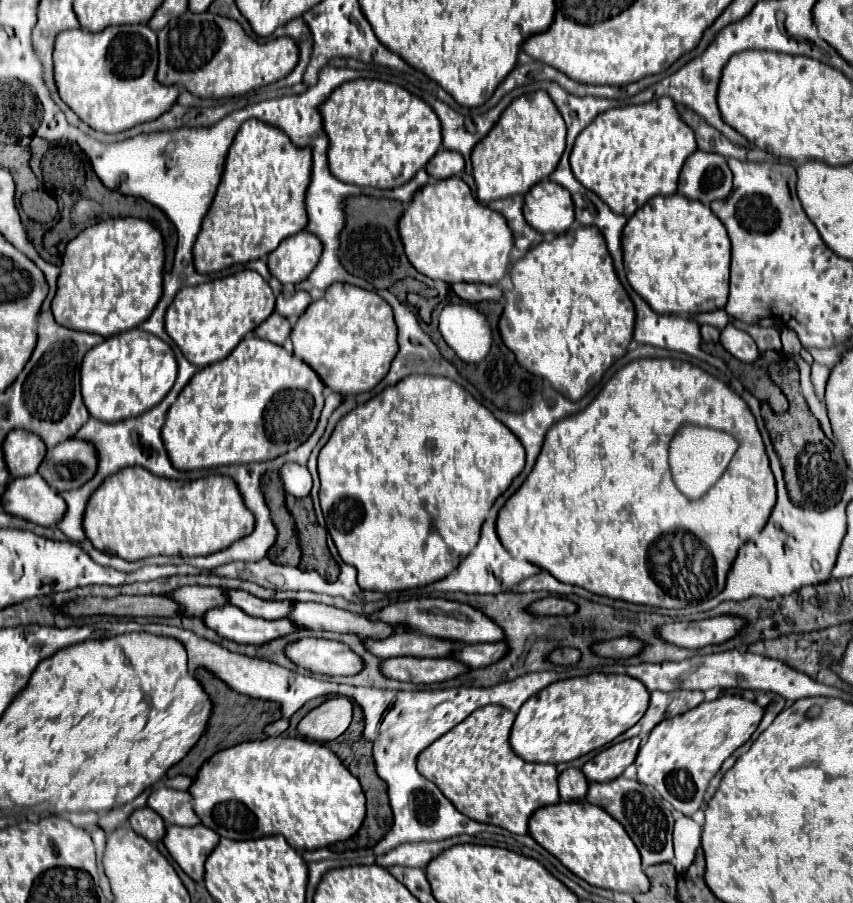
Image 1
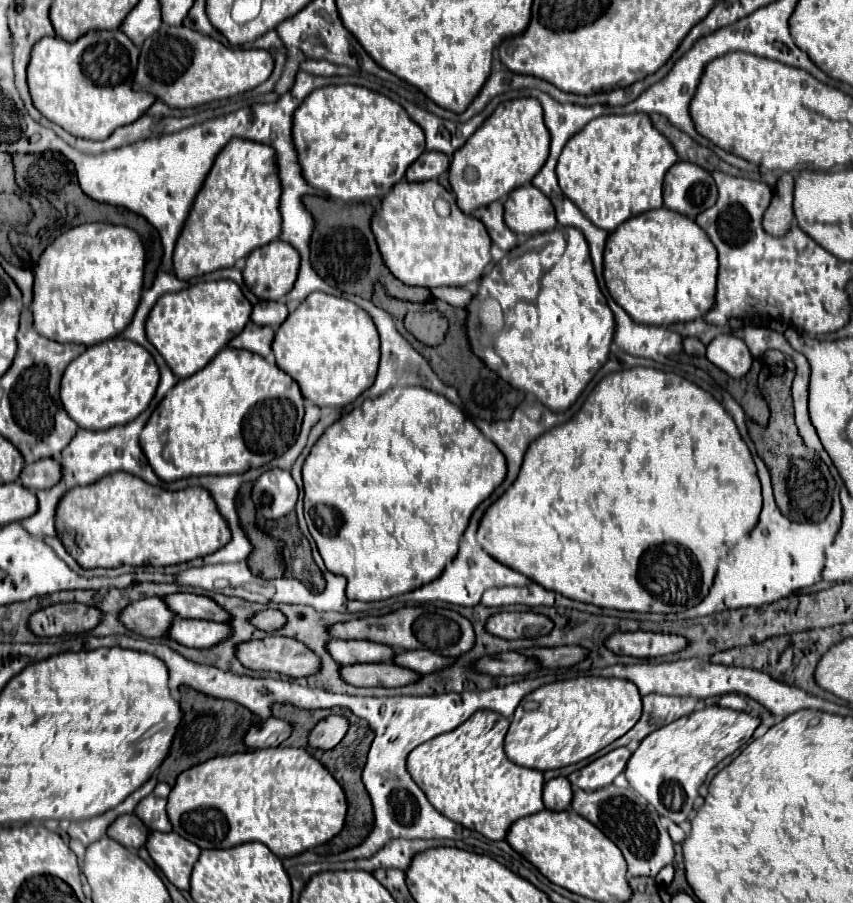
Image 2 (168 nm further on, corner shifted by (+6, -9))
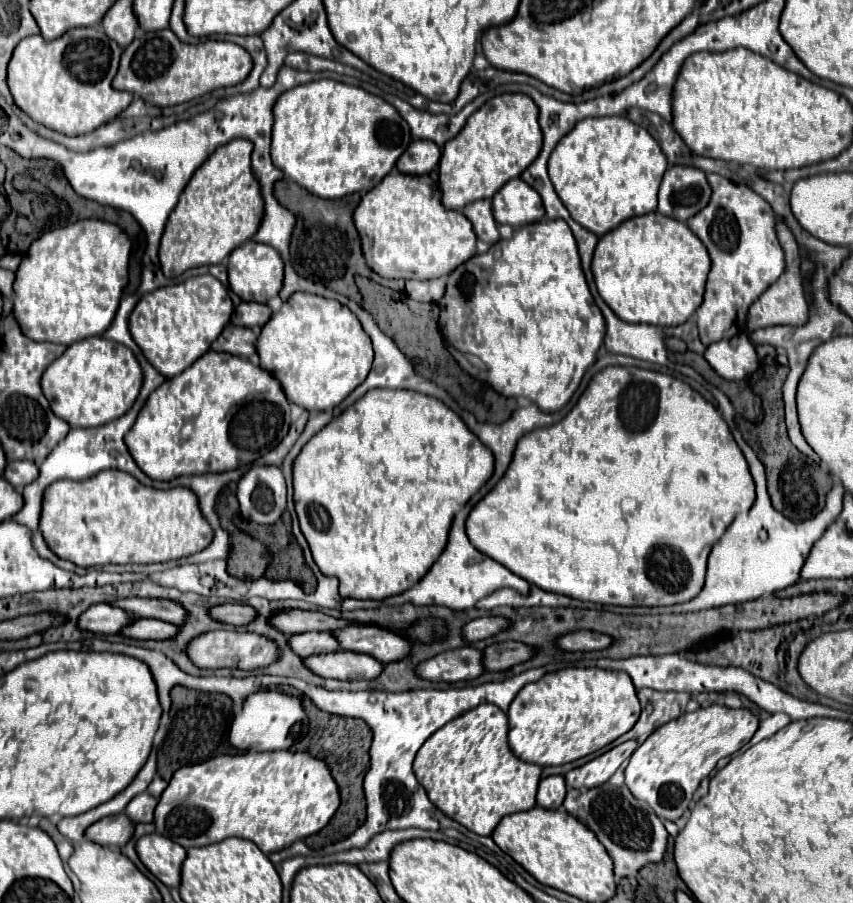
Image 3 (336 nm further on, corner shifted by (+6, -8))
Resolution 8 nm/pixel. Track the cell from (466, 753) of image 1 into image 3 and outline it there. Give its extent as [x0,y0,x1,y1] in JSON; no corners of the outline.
[414,704,542,836]

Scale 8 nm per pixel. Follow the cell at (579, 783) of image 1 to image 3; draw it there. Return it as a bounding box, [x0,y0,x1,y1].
[536,776,566,808]

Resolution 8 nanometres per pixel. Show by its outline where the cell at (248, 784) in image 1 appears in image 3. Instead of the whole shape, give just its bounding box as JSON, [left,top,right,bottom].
[154,750,338,854]

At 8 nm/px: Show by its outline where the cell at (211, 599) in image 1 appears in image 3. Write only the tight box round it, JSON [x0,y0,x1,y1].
[80,604,134,634]

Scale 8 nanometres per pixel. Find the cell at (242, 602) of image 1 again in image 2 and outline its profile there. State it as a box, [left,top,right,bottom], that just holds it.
[162,593,230,623]

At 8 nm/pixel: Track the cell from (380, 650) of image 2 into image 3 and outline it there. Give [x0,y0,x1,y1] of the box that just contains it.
[290,632,340,658]

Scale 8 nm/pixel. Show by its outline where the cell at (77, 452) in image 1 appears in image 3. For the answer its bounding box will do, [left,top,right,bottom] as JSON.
[4,462,38,490]

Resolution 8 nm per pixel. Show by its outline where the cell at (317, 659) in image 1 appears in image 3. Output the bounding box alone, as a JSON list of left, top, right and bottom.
[188,630,278,670]

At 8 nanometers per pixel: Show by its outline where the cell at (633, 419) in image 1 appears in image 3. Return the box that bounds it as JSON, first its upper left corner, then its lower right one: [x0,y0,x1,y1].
[466,366,756,606]

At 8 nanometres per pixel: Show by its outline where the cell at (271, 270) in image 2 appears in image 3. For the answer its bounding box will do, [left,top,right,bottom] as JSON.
[228,240,284,312]

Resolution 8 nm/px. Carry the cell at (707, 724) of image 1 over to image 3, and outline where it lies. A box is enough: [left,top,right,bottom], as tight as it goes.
[624,704,758,822]

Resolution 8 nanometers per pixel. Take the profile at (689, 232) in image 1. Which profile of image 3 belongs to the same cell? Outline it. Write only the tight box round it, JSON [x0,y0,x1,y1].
[592,212,710,326]

